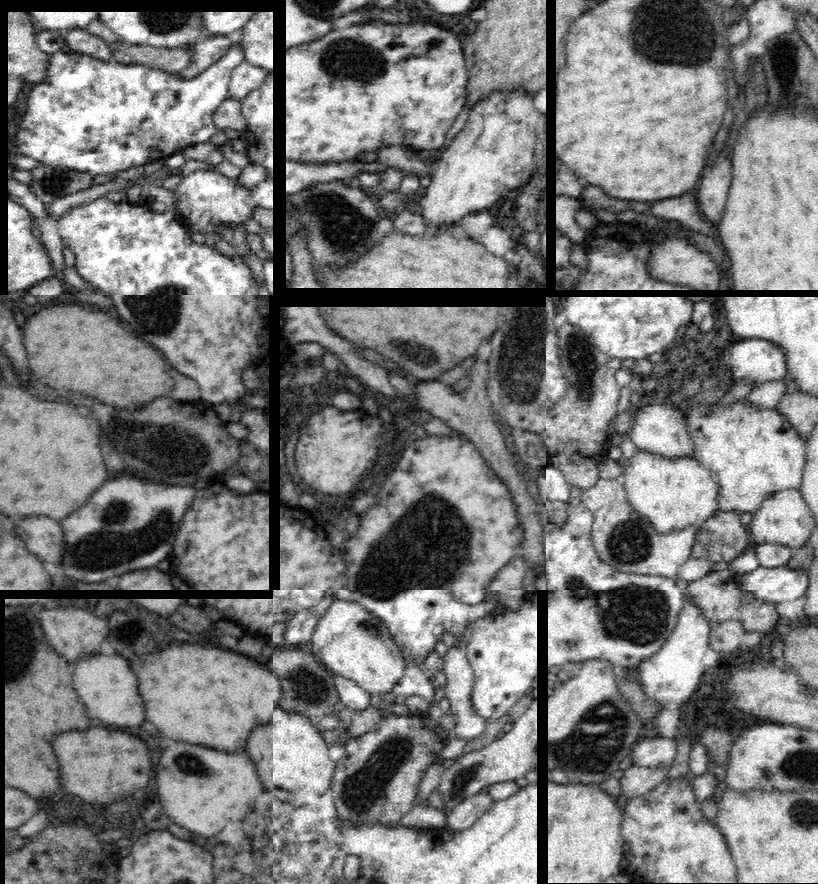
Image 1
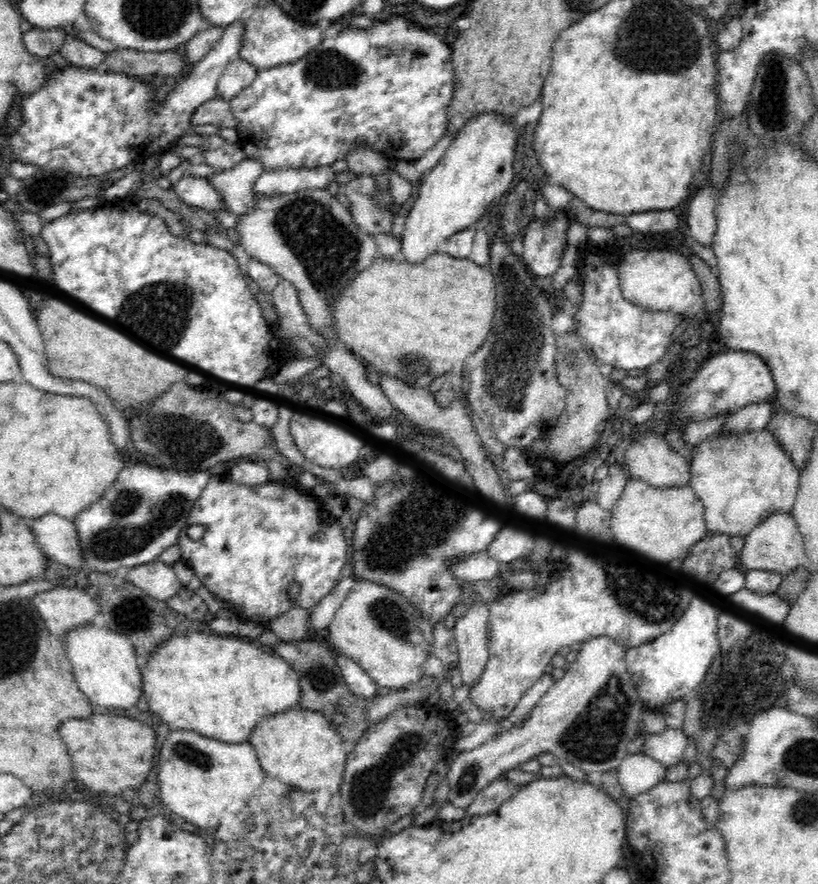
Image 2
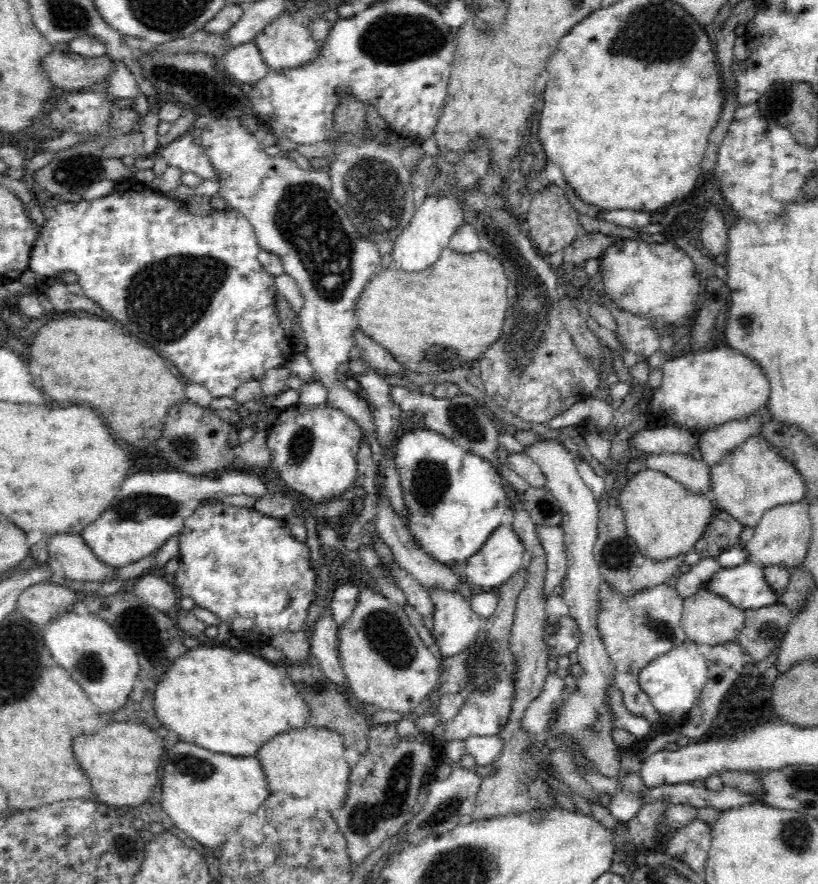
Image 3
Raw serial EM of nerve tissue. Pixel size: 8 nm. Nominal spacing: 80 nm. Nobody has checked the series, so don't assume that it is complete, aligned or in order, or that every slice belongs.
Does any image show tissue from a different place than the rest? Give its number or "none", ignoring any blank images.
none

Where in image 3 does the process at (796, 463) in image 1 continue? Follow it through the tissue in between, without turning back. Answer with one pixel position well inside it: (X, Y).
(753, 478)

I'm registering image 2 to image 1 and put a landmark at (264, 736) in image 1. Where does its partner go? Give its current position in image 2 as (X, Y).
(263, 721)

